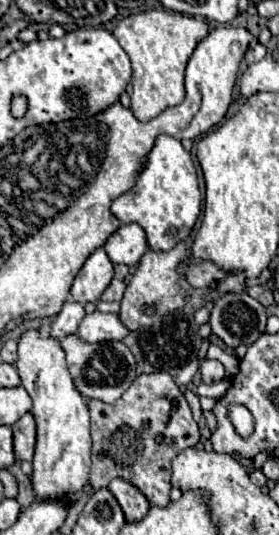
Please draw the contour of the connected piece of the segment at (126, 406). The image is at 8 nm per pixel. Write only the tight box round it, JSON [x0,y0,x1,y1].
[89,373,199,507]

